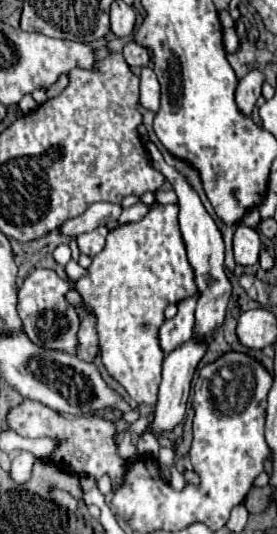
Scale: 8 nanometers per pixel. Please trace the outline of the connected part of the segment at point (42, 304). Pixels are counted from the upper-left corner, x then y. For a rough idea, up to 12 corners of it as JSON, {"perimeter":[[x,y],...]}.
{"perimeter":[[36,268],[18,316],[36,346],[76,354],[80,316],[68,282]]}

